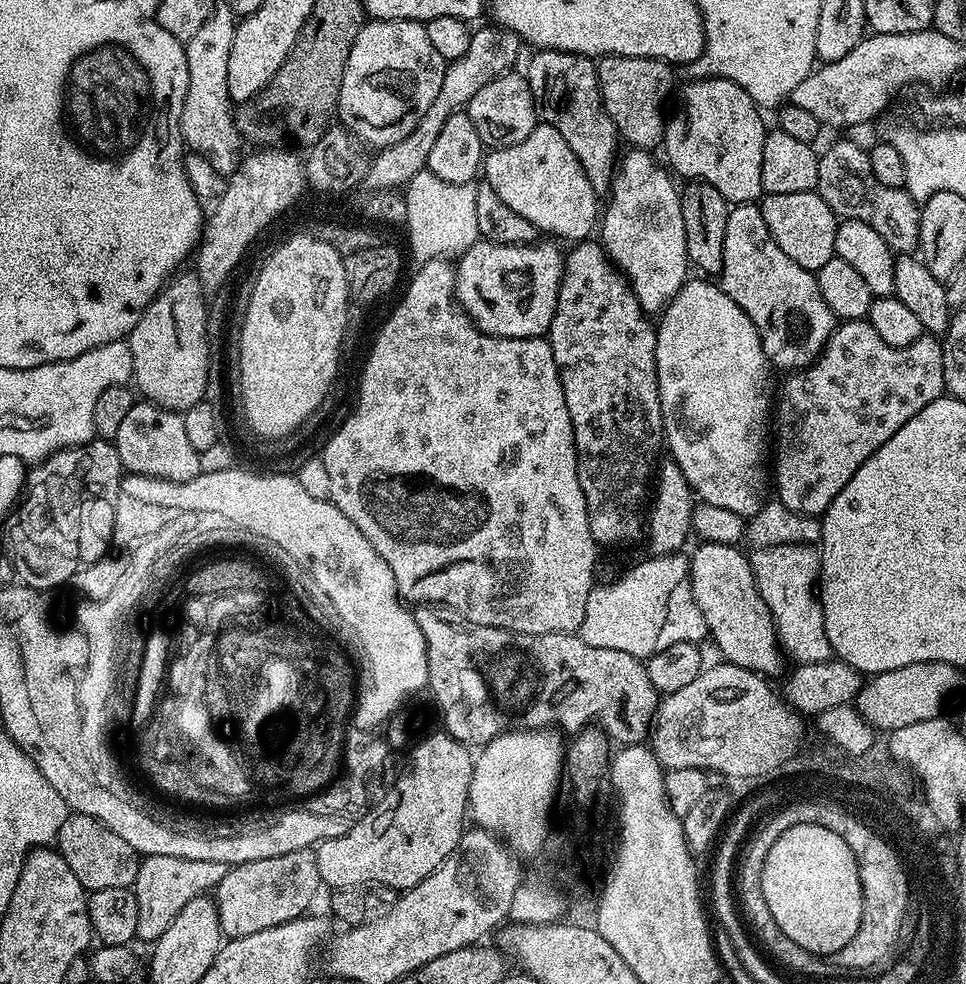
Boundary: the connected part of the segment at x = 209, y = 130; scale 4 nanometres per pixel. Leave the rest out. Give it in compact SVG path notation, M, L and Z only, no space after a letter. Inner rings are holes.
M223 2L217 3L210 18L202 22L202 30L198 30L198 34L194 34L184 44L190 82L182 106L180 133L185 145L202 154L214 170L225 178L235 174L242 159L242 137L236 129L234 108L227 92L230 46L233 45L237 23L236 13L229 10Z

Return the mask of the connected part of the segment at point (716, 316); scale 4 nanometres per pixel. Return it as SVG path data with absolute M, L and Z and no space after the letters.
M708 278L688 279L680 287L678 294L668 303L659 320L656 328L656 373L658 374L658 394L660 395L662 418L664 419L664 438L667 451L672 451L671 459L682 470L682 474L693 493L703 503L732 510L734 514L743 518L751 518L763 507L770 496L770 472L769 469L768 472L764 469L764 455L767 452L769 455L770 452L770 421L774 416L774 388L772 392L774 369L766 358L758 330L754 326L754 322L750 322L748 315L740 309L738 302L734 302L734 298L730 298L719 283Z

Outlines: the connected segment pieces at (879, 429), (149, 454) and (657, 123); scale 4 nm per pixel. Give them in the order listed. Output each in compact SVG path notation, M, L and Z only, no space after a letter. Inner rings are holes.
M867 319L846 320L837 323L836 329L832 332L832 337L826 342L823 352L816 359L816 363L793 371L789 376L792 377L785 382L784 389L781 392L779 389L778 411L774 416L774 456L776 452L774 496L781 504L789 507L790 510L797 511L798 514L820 518L830 506L830 502L834 502L834 498L842 490L842 486L846 486L846 482L850 482L850 478L854 478L858 466L862 466L862 462L866 462L866 458L870 458L870 454L874 454L874 450L878 450L878 446L882 446L882 442L886 442L899 428L906 426L906 422L910 422L910 418L914 418L914 414L918 414L918 410L930 406L930 402L934 402L939 396L945 395L944 346L932 334L919 336L913 344L905 348L886 346L886 342L882 342L882 338L878 338L874 326L869 324Z
M133 403L130 414L126 414L126 419L122 421L114 443L118 458L122 458L125 473L132 476L153 476L155 480L190 482L190 478L201 473L200 453L194 450L194 446L190 446L183 415L160 408L157 404Z
M606 56L597 63L600 97L625 145L645 150L656 150L663 145L666 109L674 92L672 72L673 65L668 61L645 56Z

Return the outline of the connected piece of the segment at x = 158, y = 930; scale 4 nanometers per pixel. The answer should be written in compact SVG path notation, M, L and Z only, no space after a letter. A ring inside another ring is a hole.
M163 854L157 856L145 856L141 859L138 878L134 885L134 891L138 902L138 926L135 939L137 941L148 940L155 942L162 934L166 934L166 926L178 918L182 906L199 896L211 893L222 882L222 878L229 871L229 865L222 862L194 862L194 858L170 858Z

